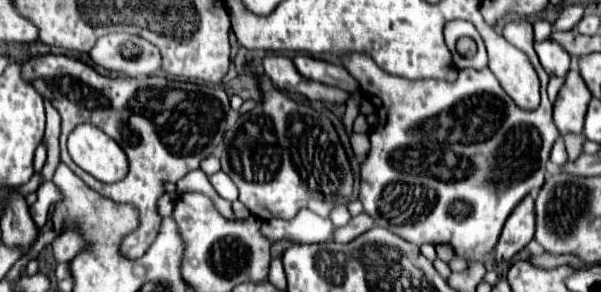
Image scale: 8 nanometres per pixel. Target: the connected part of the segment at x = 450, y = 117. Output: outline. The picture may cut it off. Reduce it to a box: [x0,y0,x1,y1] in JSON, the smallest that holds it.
[343,21,559,261]

